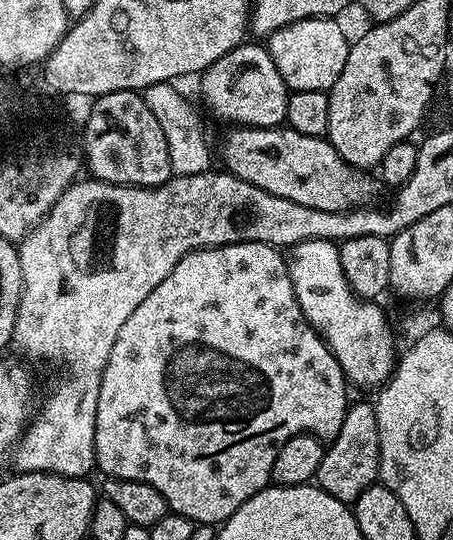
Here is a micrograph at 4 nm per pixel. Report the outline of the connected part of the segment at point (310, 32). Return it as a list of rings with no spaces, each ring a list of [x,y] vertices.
[[[332,17],[304,18],[279,28],[267,38],[267,49],[271,60],[275,60],[275,68],[279,68],[279,76],[283,76],[290,91],[328,92],[335,84],[335,80],[339,80],[343,64],[347,64],[350,45],[350,39],[348,37],[345,39],[344,28]]]

